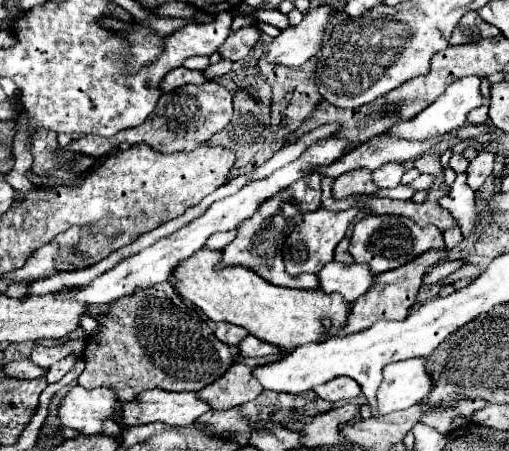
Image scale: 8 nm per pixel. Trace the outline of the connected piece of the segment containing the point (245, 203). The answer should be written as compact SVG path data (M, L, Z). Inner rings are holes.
M320 139L318 143L310 145L302 155L300 159L296 159L294 163L274 171L270 177L262 179L262 181L252 181L248 183L240 193L232 195L232 197L226 197L226 199L220 199L216 203L212 203L206 213L194 221L190 221L188 225L184 225L182 229L174 231L172 235L168 237L162 237L158 243L154 243L152 247L136 253L136 255L130 255L126 259L122 259L114 269L108 269L104 271L102 275L98 275L94 281L90 281L88 285L80 285L80 287L62 287L56 291L56 295L60 297L66 297L66 299L78 299L82 303L88 303L88 305L104 305L104 303L110 303L122 295L128 295L128 293L134 293L138 287L140 289L148 289L156 283L162 283L162 281L168 281L168 277L172 275L174 267L178 263L184 263L184 259L188 259L190 255L194 255L204 243L206 239L216 233L216 231L230 231L230 229L236 229L244 219L252 217L256 213L256 209L262 205L264 199L270 199L274 193L290 187L292 183L296 183L302 175L300 171L310 167L310 165L330 165L334 163L336 159L340 159L344 155L344 149L346 149L346 141L344 139Z

